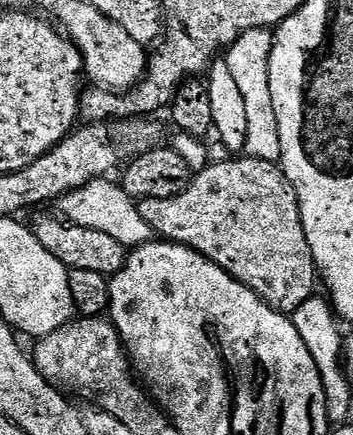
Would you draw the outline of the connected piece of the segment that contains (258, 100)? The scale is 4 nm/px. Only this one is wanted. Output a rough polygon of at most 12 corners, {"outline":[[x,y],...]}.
{"outline":[[250,29],[226,50],[245,99],[242,152],[278,162],[269,91],[273,37]]}

